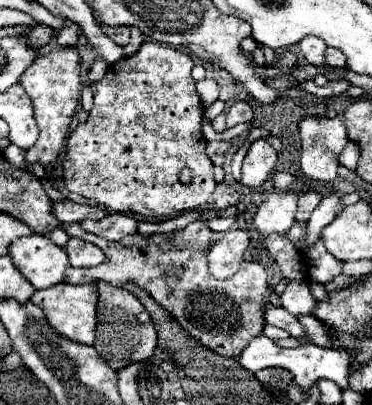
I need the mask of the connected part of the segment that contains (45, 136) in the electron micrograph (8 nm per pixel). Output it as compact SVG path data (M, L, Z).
M77 45L71 47L57 47L51 53L37 57L31 67L21 75L19 83L25 87L27 95L33 101L35 107L35 121L39 127L39 139L37 143L27 149L27 161L39 161L45 167L49 167L65 141L65 135L69 131L75 107L79 103L81 95L81 53Z

